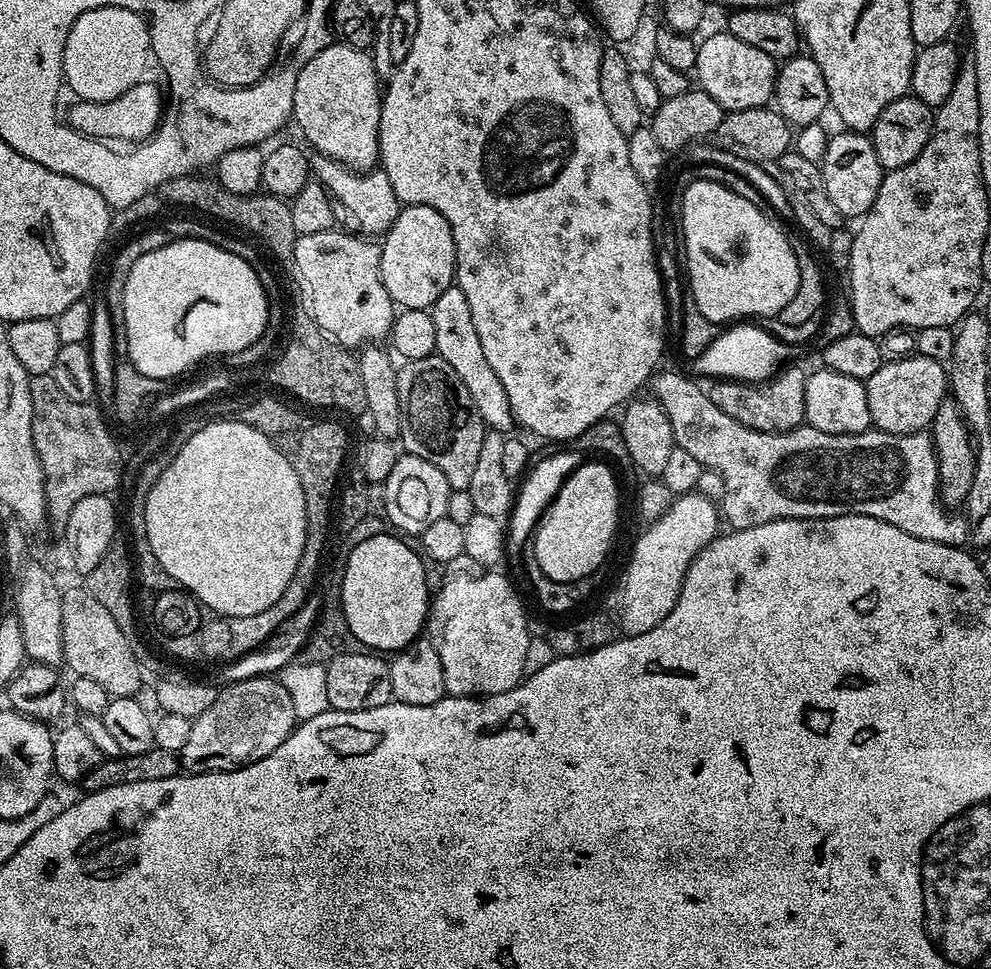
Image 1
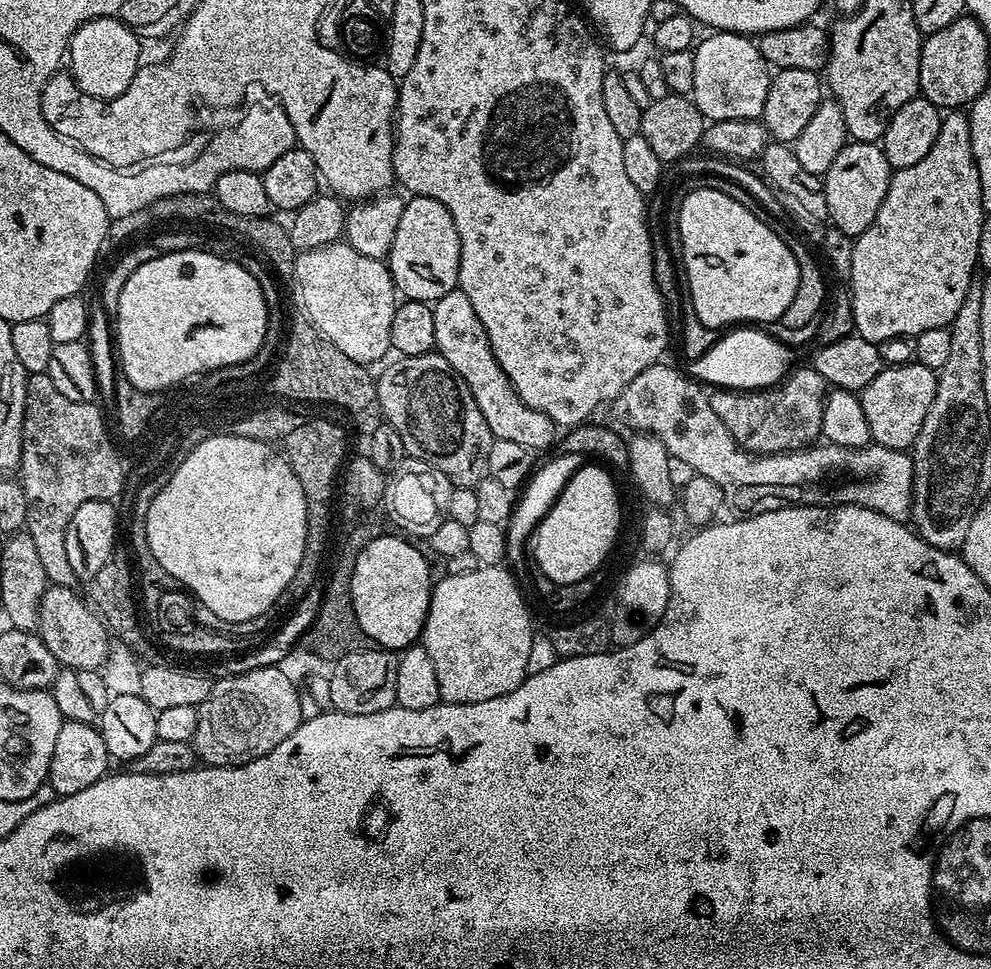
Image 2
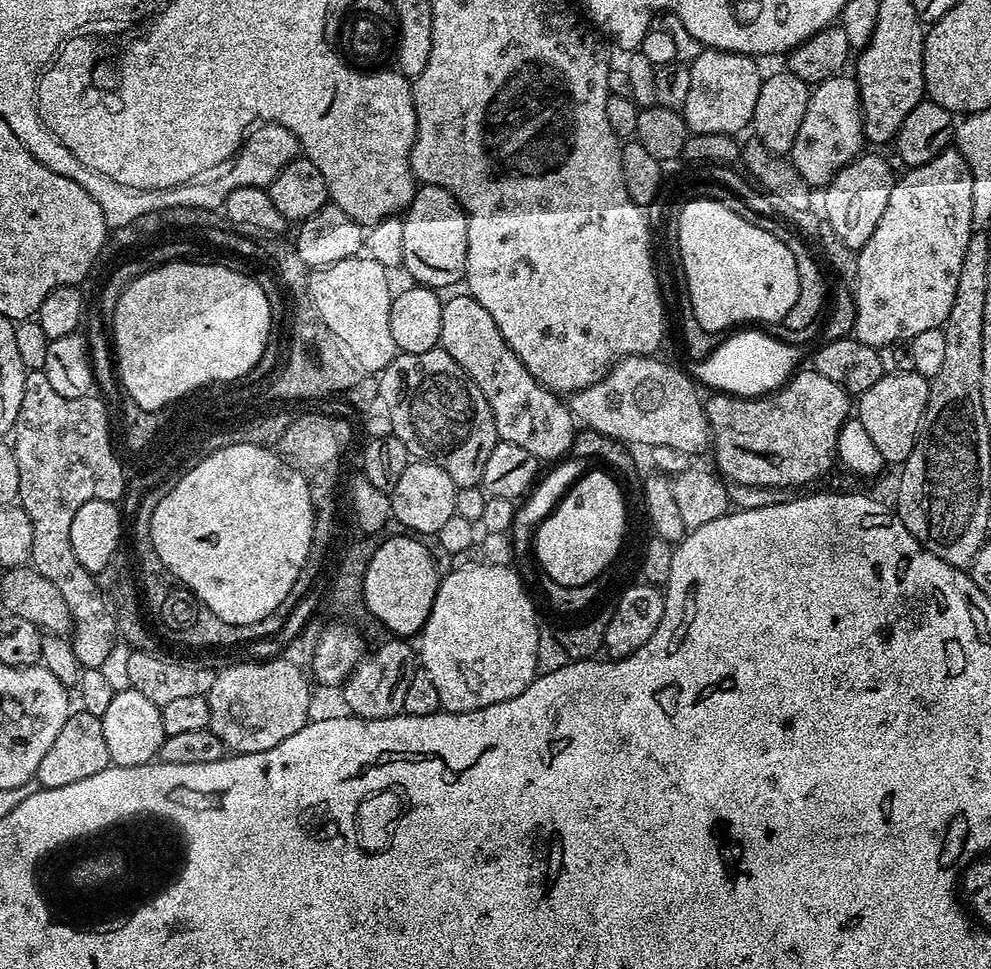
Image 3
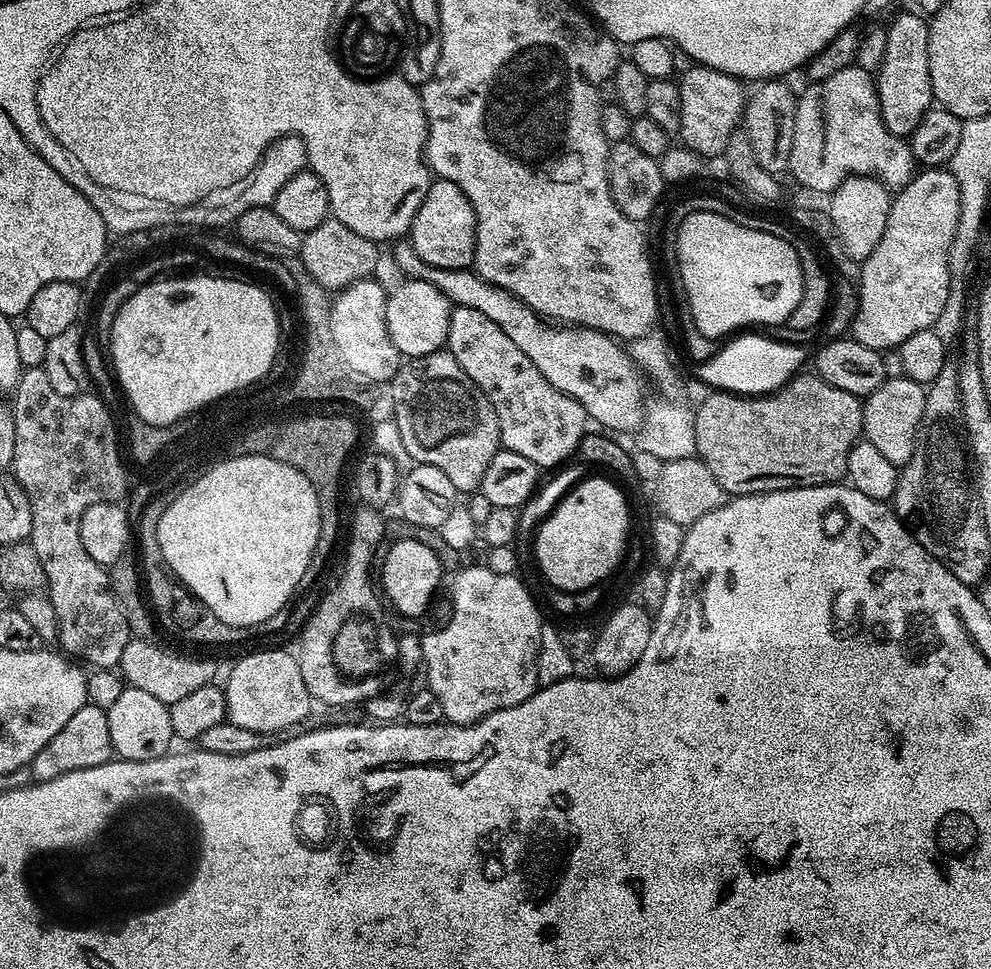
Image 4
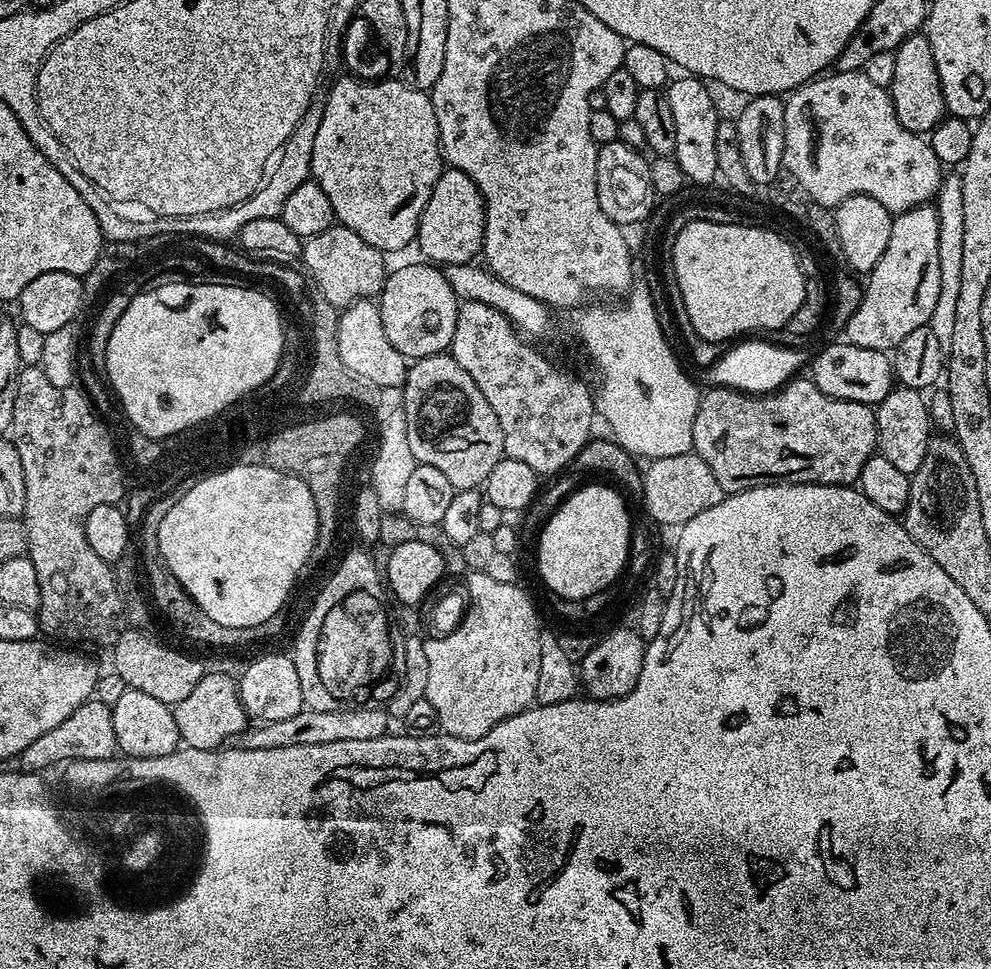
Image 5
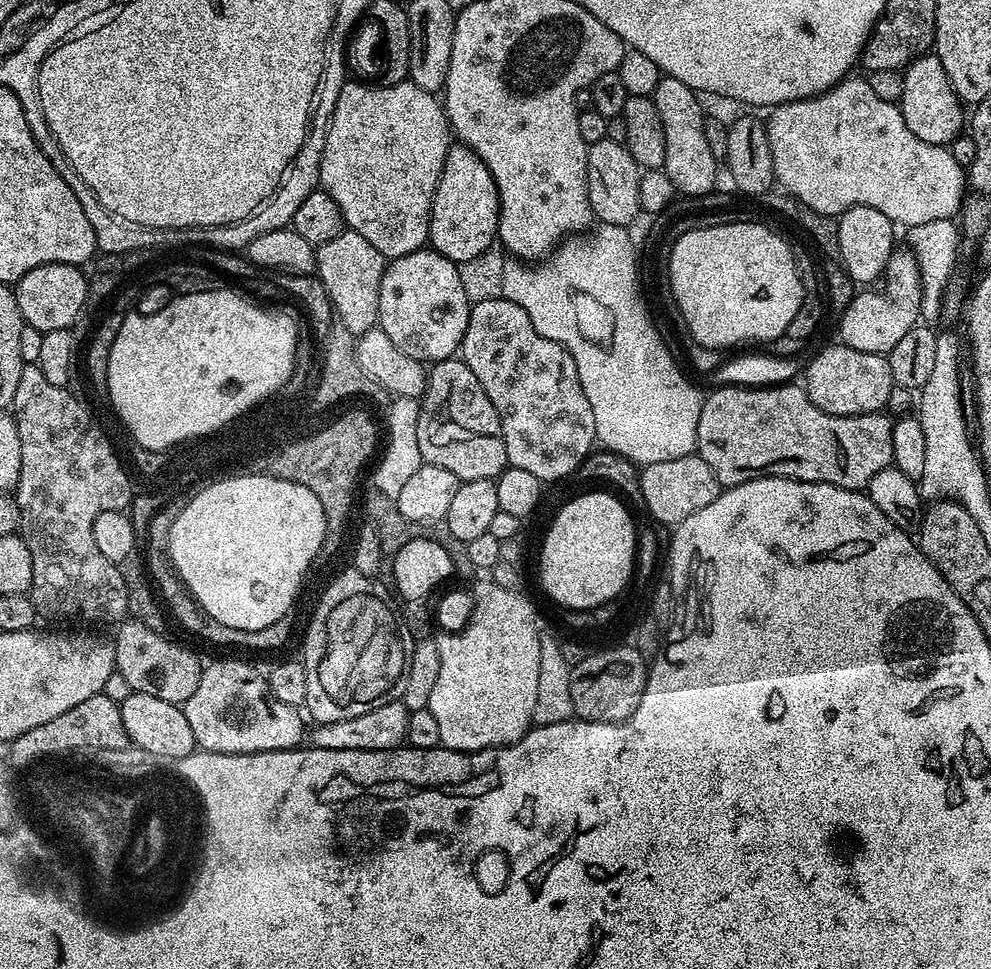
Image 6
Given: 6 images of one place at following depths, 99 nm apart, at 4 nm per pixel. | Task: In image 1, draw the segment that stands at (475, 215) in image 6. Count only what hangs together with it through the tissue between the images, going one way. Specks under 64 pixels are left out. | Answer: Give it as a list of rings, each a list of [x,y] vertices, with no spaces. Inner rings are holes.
[[[430,206],[401,207],[398,218],[382,237],[380,273],[393,305],[401,309],[431,309],[438,294],[453,287],[456,278],[456,251],[450,222]]]

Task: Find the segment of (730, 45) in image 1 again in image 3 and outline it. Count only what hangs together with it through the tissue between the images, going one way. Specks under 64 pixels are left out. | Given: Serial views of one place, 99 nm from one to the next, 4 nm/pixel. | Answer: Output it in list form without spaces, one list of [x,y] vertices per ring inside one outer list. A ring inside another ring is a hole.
[[[700,50],[700,53],[690,60],[690,91],[686,106],[682,109],[689,133],[698,136],[736,136],[743,128],[747,129],[751,125],[754,102],[758,102],[762,79],[762,71],[760,72],[756,64],[759,63],[751,56],[723,50]]]

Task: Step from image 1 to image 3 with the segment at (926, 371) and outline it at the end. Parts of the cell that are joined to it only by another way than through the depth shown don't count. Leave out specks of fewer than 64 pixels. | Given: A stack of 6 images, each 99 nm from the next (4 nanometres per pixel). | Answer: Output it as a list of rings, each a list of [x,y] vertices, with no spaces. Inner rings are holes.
[[[899,372],[878,378],[870,390],[859,393],[855,415],[862,422],[866,434],[870,434],[875,448],[882,453],[885,465],[903,466],[906,458],[910,458],[910,450],[914,450],[926,410],[929,383],[925,376],[919,376],[917,372]]]

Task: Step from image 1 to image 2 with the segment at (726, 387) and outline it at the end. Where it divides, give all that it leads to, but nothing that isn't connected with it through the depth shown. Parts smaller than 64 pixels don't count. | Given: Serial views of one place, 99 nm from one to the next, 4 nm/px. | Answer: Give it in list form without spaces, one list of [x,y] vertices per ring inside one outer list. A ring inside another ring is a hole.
[[[810,366],[794,372],[773,387],[749,391],[716,390],[711,393],[714,414],[722,418],[722,426],[730,430],[743,451],[755,452],[758,456],[766,456],[769,452],[787,452],[811,445],[821,435],[826,395],[822,374]]]

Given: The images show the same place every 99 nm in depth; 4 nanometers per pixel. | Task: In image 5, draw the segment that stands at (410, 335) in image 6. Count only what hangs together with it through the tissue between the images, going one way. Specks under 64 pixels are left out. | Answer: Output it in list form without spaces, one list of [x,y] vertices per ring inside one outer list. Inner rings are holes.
[[[431,262],[408,264],[397,272],[389,271],[384,281],[384,289],[380,291],[378,303],[382,314],[382,326],[386,330],[386,338],[409,361],[415,362],[427,356],[436,356],[440,352],[448,352],[452,347],[454,326],[458,322],[458,310],[461,301],[457,299],[450,282],[445,278],[443,271]]]

